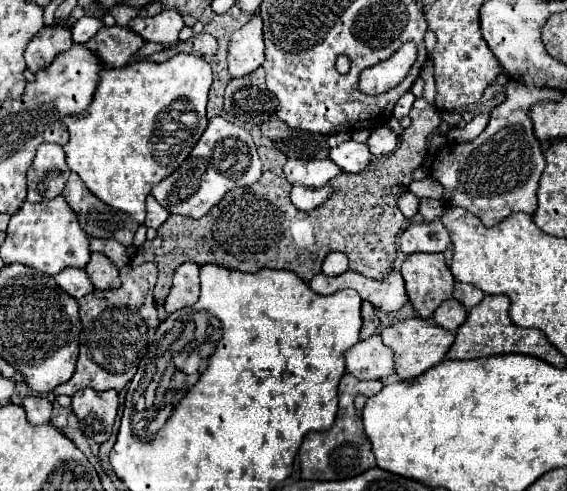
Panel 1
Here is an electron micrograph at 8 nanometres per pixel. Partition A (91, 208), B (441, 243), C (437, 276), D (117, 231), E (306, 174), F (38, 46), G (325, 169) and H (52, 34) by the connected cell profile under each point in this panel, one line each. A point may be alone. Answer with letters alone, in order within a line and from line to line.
A D
B
C
E G
F H

